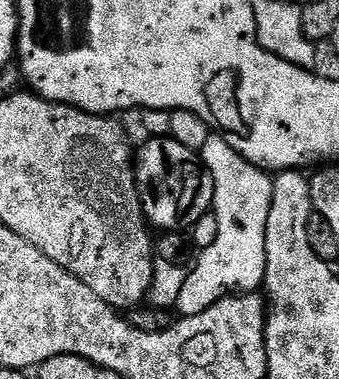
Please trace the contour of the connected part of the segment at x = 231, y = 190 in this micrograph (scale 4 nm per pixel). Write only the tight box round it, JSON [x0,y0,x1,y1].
[176,136,274,317]

